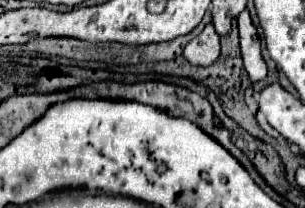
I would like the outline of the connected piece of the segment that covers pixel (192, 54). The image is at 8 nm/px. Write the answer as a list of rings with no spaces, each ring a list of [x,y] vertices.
[[[207,24],[205,30],[197,38],[193,38],[183,50],[187,62],[195,66],[211,66],[213,62],[217,62],[219,54],[221,54],[219,34],[211,24]]]

